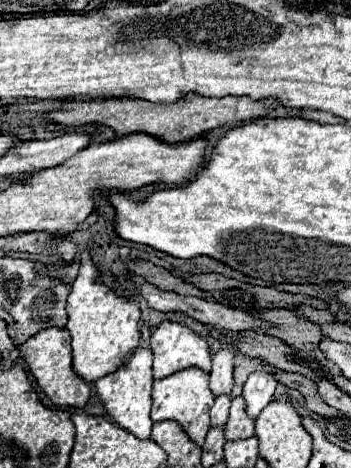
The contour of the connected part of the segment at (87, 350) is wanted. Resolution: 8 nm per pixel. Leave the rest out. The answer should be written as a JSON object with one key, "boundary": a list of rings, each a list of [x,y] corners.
{"boundary":[[[89,253],[81,255],[79,277],[71,285],[71,293],[67,299],[67,315],[67,331],[73,339],[73,371],[87,383],[95,383],[97,379],[117,371],[141,343],[141,311],[137,303],[97,283],[97,267],[91,261]]]}

